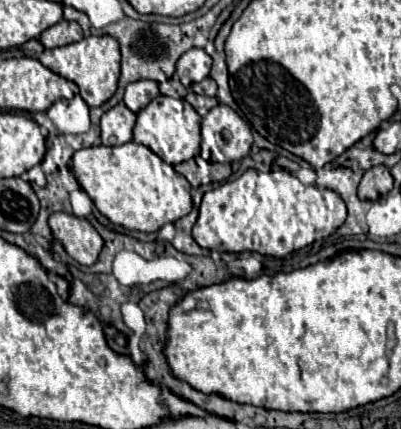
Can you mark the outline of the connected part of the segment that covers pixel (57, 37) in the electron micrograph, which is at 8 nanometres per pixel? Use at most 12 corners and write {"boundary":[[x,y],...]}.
{"boundary":[[62,19],[40,35],[46,49],[84,39],[76,21]]}

